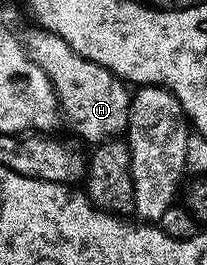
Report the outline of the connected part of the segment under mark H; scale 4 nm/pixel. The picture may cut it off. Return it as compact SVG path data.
M31 29L27 36L22 36L21 42L27 48L27 56L42 69L53 85L65 123L84 139L84 144L103 143L106 139L122 136L126 132L132 92L119 76L81 57L81 53L65 45L61 37L42 29Z

